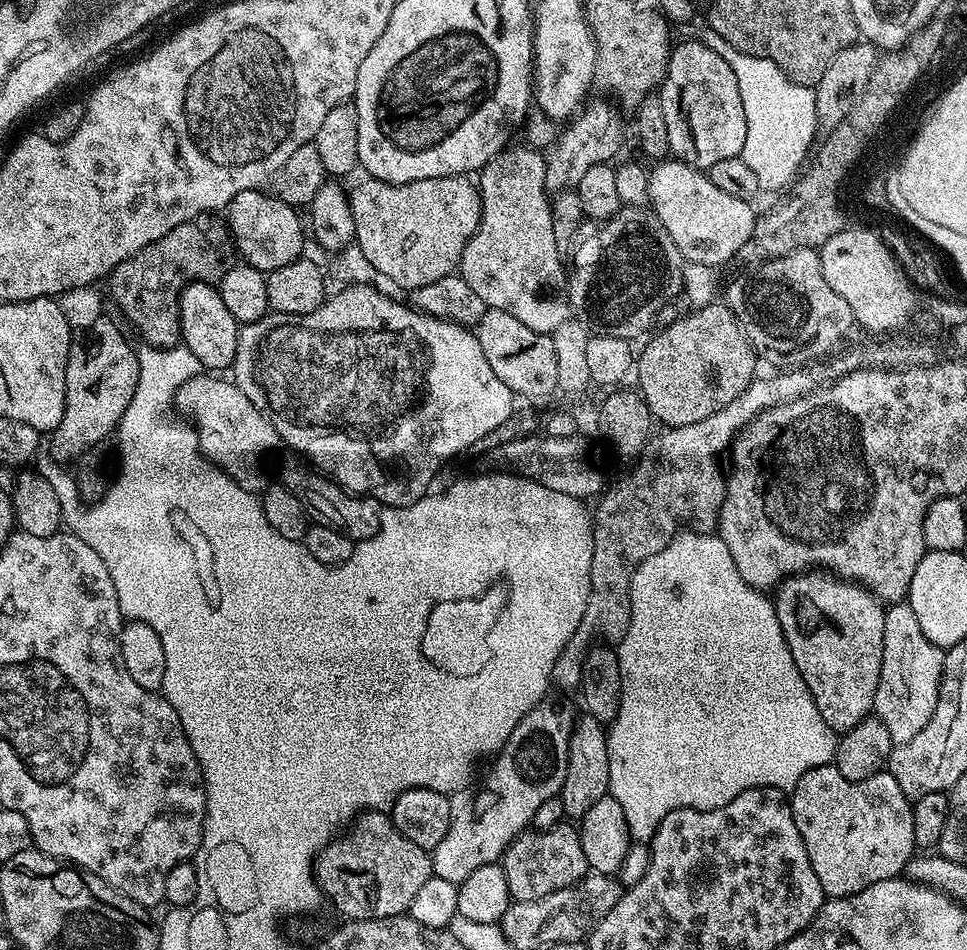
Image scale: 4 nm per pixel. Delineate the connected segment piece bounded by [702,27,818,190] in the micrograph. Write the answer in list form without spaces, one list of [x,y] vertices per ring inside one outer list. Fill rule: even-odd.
[[[705,27],[703,31],[702,42],[710,50],[714,50],[714,54],[718,54],[718,58],[726,58],[730,70],[734,70],[734,80],[738,82],[738,94],[742,94],[742,106],[739,111],[744,115],[744,120],[742,116],[742,128],[744,124],[742,155],[746,166],[750,166],[750,170],[754,170],[761,189],[787,189],[797,179],[801,169],[805,167],[814,148],[812,139],[818,136],[815,91],[807,84],[796,84],[790,78],[786,78],[786,74],[778,66],[774,66],[774,62],[770,62],[766,58],[742,54],[737,48],[730,46],[730,42],[726,42],[726,38],[722,38],[722,34],[718,34],[712,28]]]

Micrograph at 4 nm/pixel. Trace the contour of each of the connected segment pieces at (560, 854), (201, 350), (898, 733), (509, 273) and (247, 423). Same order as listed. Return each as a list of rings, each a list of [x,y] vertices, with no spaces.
[[[565,822],[541,832],[525,830],[510,842],[502,857],[502,867],[513,901],[534,902],[538,898],[546,898],[546,894],[566,890],[566,886],[576,884],[588,875],[590,869],[582,851],[579,831],[573,825],[571,828],[570,824]]]
[[[207,280],[191,281],[180,295],[180,338],[183,347],[198,358],[201,369],[220,370],[234,365],[234,354],[238,350],[238,334],[241,325],[237,324],[234,314],[226,310],[222,294],[215,283]]]
[[[906,602],[887,605],[884,614],[884,629],[882,630],[882,670],[878,678],[878,690],[874,698],[874,715],[890,730],[893,745],[910,742],[914,734],[930,722],[930,714],[940,701],[940,679],[944,673],[944,652],[926,634],[922,634],[922,626],[918,626],[918,617]]]
[[[509,146],[479,169],[480,221],[476,233],[466,242],[466,250],[462,250],[458,275],[482,298],[486,308],[506,310],[506,314],[514,314],[518,322],[530,326],[530,330],[550,334],[558,330],[573,311],[568,300],[566,264],[560,261],[562,253],[554,238],[550,189],[546,187],[546,156],[535,147],[527,147]]]
[[[201,374],[190,378],[176,392],[175,407],[187,417],[200,435],[201,449],[215,467],[226,473],[235,484],[242,486],[242,490],[257,494],[263,493],[270,483],[269,477],[264,477],[264,455],[274,451],[276,444],[281,443],[280,435],[277,434],[276,427],[268,421],[268,417],[258,410],[258,406],[254,406],[254,402],[250,402],[250,398],[242,394],[239,383],[231,384],[230,381],[219,380],[216,376],[219,375]]]

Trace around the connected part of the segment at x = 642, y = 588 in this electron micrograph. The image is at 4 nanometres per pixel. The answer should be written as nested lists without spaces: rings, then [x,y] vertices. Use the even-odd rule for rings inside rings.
[[[695,530],[677,531],[666,547],[658,550],[658,554],[646,558],[646,562],[634,570],[630,590],[634,590],[634,646],[626,646],[626,664],[620,668],[622,676],[626,676],[622,678],[622,698],[618,702],[618,714],[612,719],[607,734],[610,758],[608,790],[626,814],[626,824],[633,841],[650,842],[662,818],[676,809],[714,810],[734,802],[738,794],[751,788],[795,788],[802,774],[817,766],[816,751],[820,748],[820,736],[816,728],[822,734],[829,729],[826,721],[818,714],[818,706],[814,706],[814,698],[798,666],[794,666],[794,654],[790,654],[790,646],[782,634],[775,603],[769,597],[767,600],[763,591],[748,587],[742,574],[738,574],[738,566],[734,566],[734,558],[730,558],[730,550],[726,550],[726,542],[722,542],[718,534]]]

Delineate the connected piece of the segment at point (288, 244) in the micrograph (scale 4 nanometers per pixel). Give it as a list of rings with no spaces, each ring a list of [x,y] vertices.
[[[242,190],[226,209],[226,223],[243,263],[267,274],[301,259],[306,228],[300,225],[300,216],[296,213],[299,211],[293,205],[282,202],[271,191],[264,191],[268,190]]]

